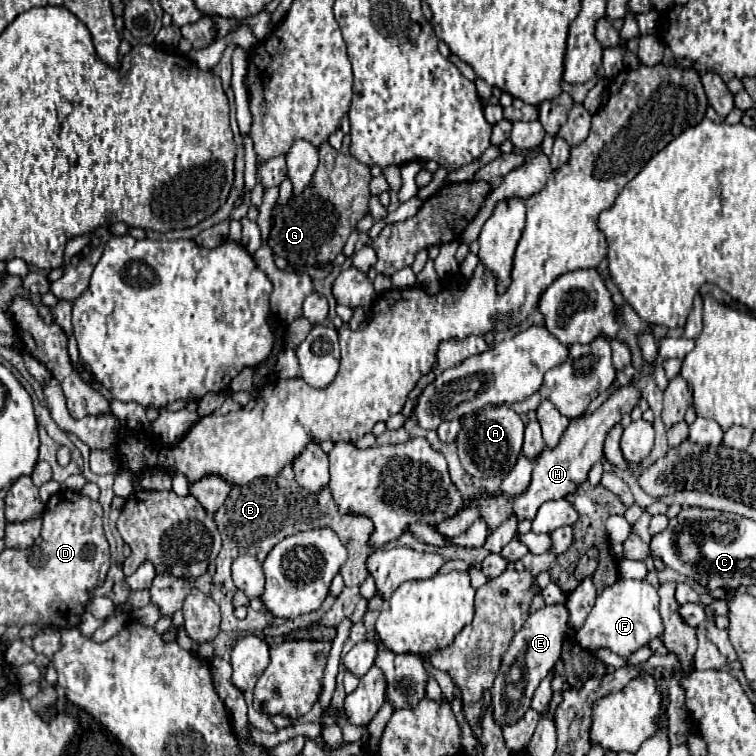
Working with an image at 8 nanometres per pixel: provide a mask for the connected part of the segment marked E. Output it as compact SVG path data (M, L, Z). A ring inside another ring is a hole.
M547 605L531 613L523 629L513 637L501 661L501 669L497 673L495 685L491 689L493 719L499 727L507 727L523 719L523 715L531 707L531 699L537 685L547 677L547 673L553 669L553 665L561 657L561 643L563 643L567 627L569 627L569 615L565 605L553 605L553 607Z

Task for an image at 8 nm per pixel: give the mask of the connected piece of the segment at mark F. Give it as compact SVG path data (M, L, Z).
M619 579L615 585L607 587L599 597L595 607L591 609L585 625L575 631L575 639L585 649L607 647L613 653L627 657L639 647L647 645L655 637L663 633L663 623L659 615L659 595L657 589L649 581L635 579Z

